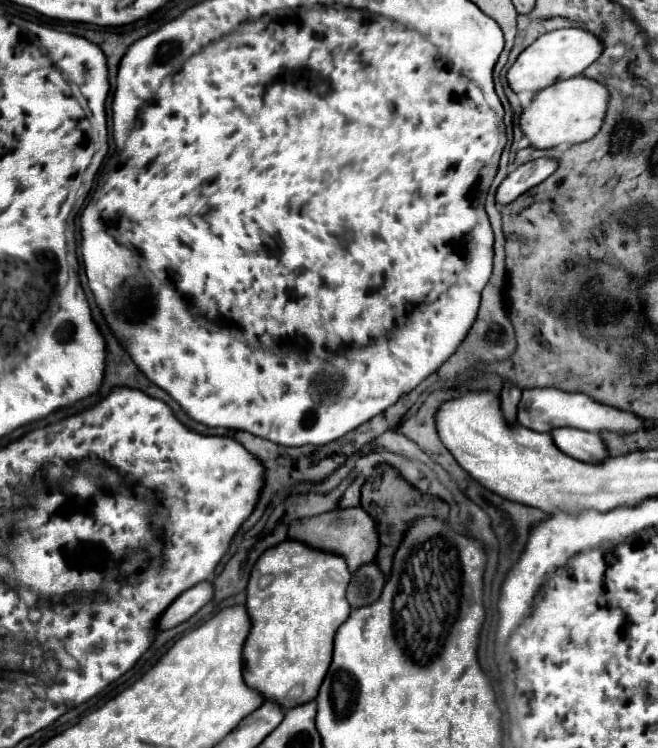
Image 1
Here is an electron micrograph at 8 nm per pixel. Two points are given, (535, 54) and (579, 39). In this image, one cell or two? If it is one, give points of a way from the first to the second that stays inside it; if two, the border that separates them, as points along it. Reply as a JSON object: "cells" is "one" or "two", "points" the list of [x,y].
{"cells":"one","points":[[557,46]]}

